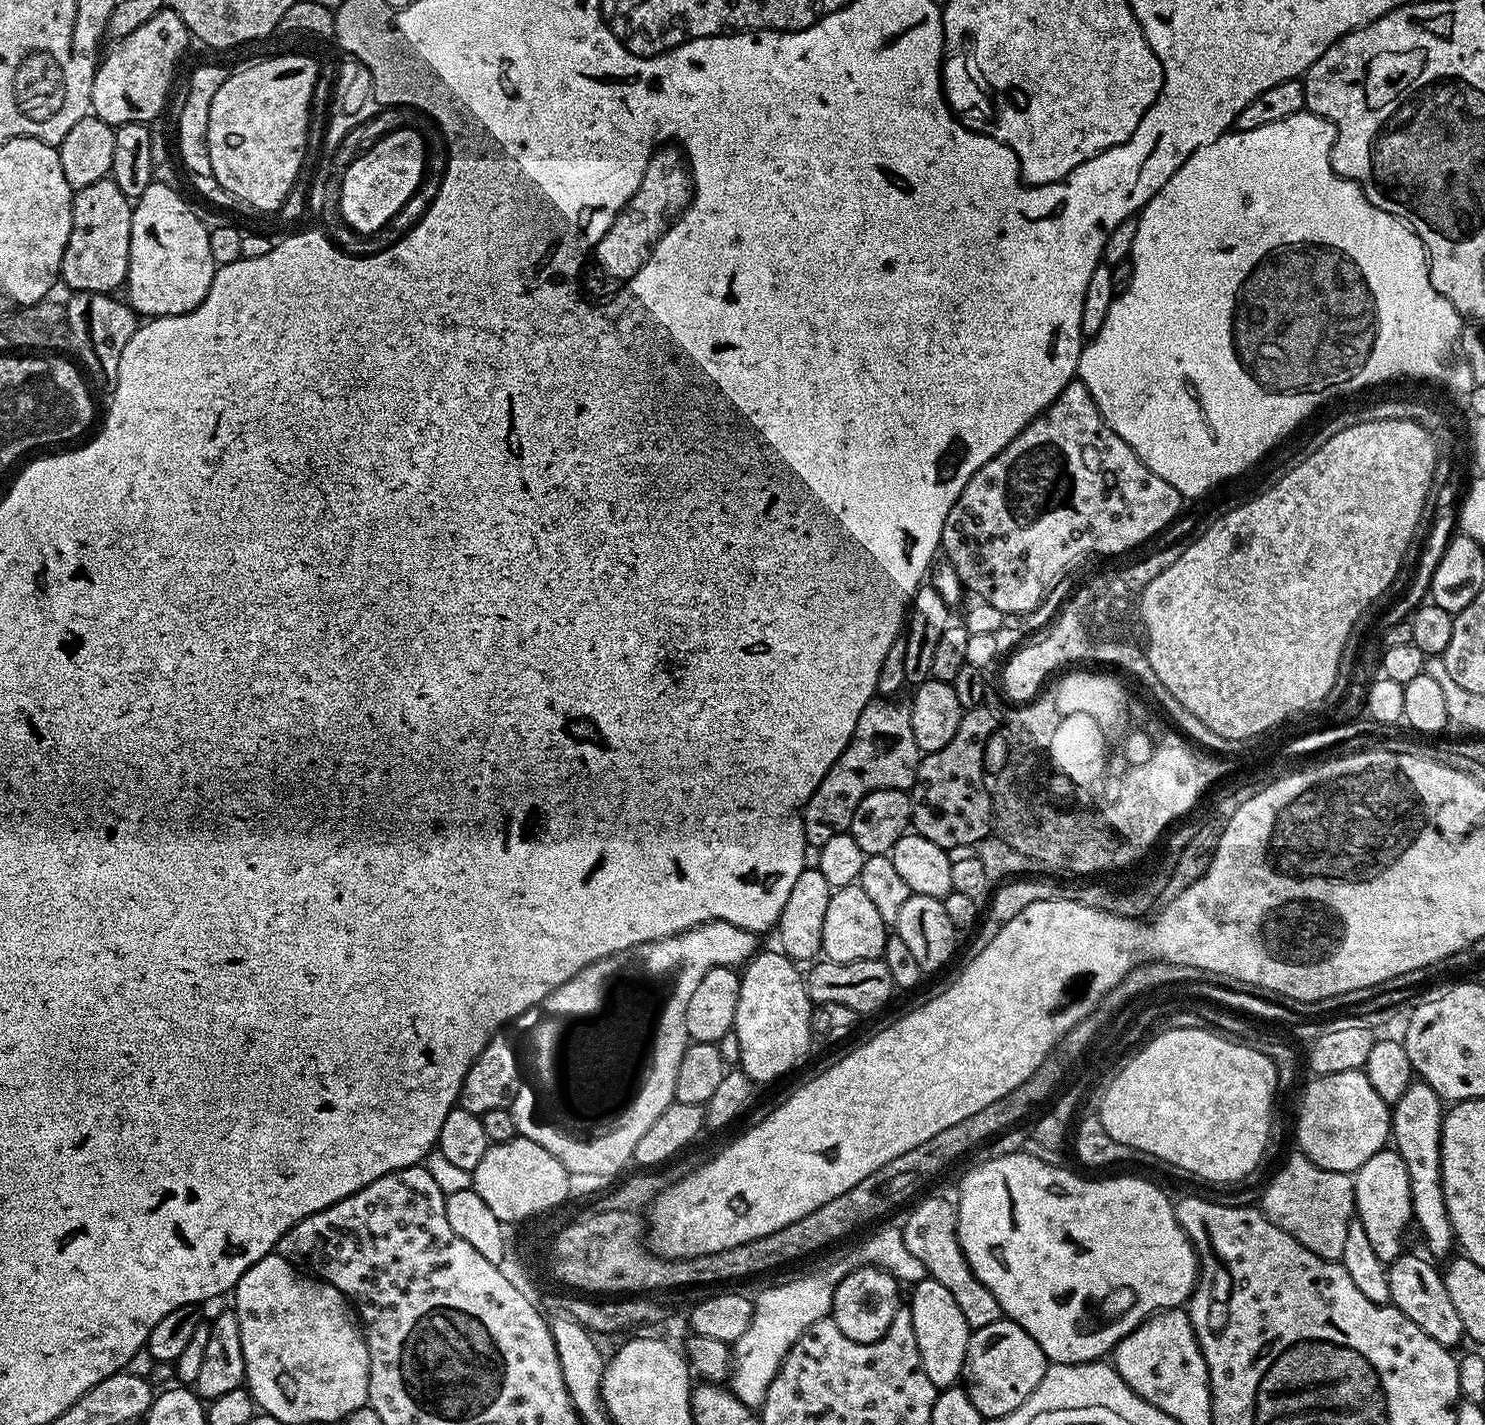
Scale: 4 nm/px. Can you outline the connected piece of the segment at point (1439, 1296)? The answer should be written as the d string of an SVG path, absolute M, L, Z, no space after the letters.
M1401 1254L1397 1260L1387 1265L1390 1303L1398 1310L1402 1310L1402 1314L1406 1314L1410 1322L1422 1326L1422 1330L1426 1330L1426 1334L1430 1334L1434 1342L1452 1350L1455 1349L1454 1346L1459 1340L1465 1339L1462 1321L1459 1320L1458 1313L1455 1312L1454 1305L1450 1302L1450 1294L1446 1294L1441 1269L1435 1268L1431 1264L1433 1261L1428 1260L1423 1260L1420 1256Z

